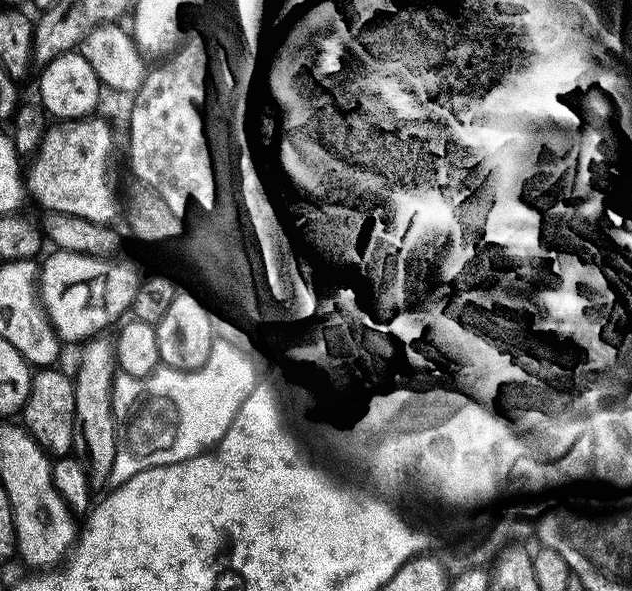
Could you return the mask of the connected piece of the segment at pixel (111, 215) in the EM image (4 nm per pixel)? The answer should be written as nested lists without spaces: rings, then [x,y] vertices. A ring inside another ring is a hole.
[[[84,117],[56,122],[55,128],[48,130],[42,138],[31,162],[31,172],[26,172],[25,187],[45,210],[54,210],[54,214],[72,215],[98,225],[114,224],[115,214],[119,211],[119,199],[115,196],[115,187],[111,184],[111,158],[115,155],[115,135],[103,119]]]

